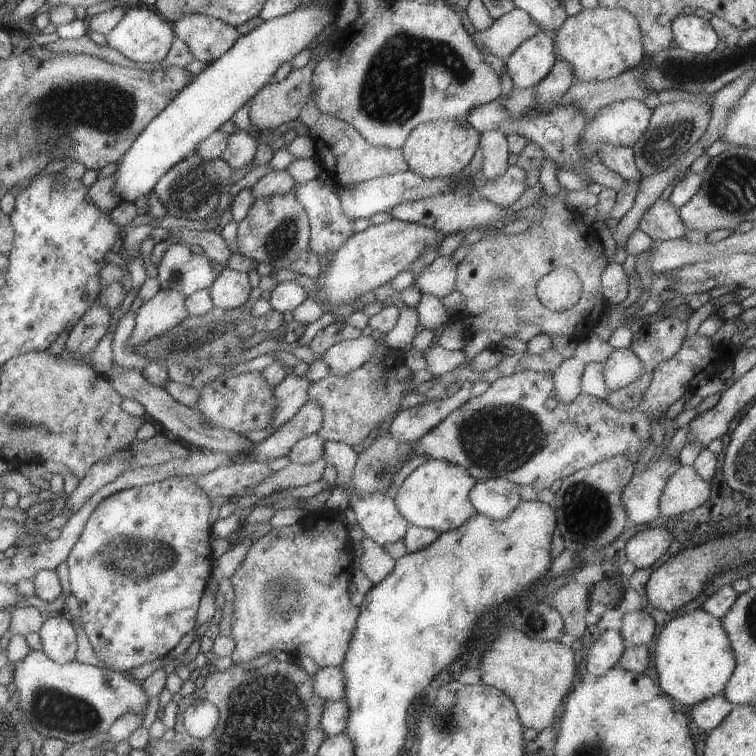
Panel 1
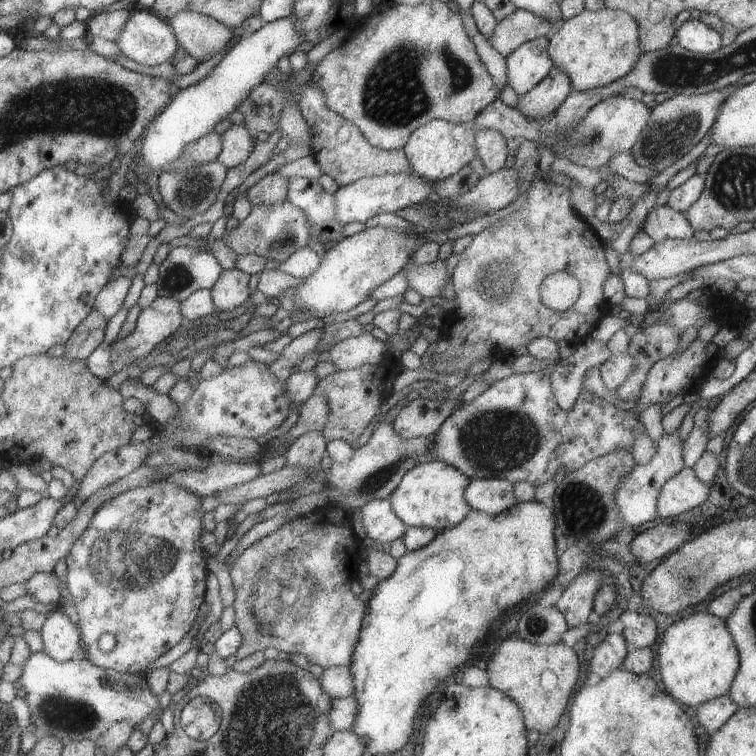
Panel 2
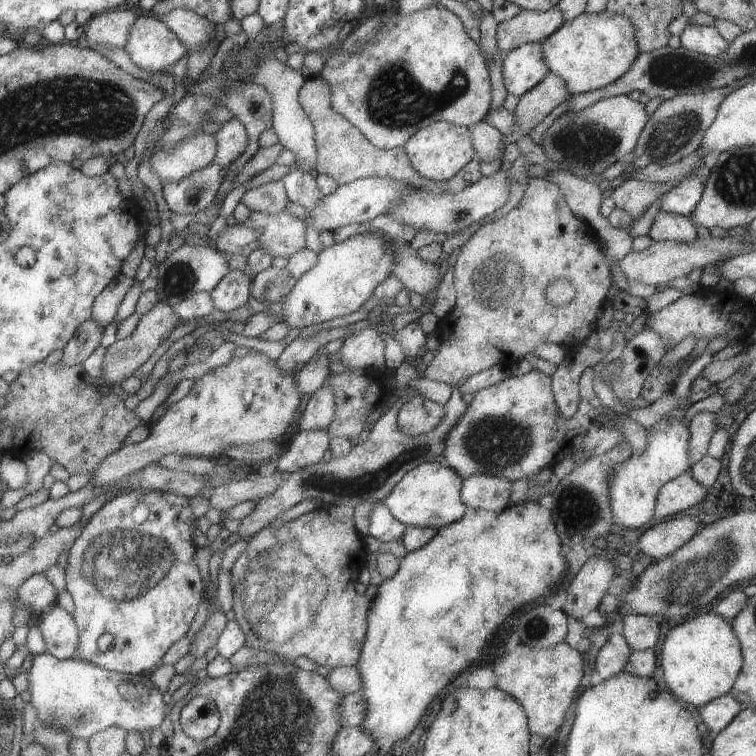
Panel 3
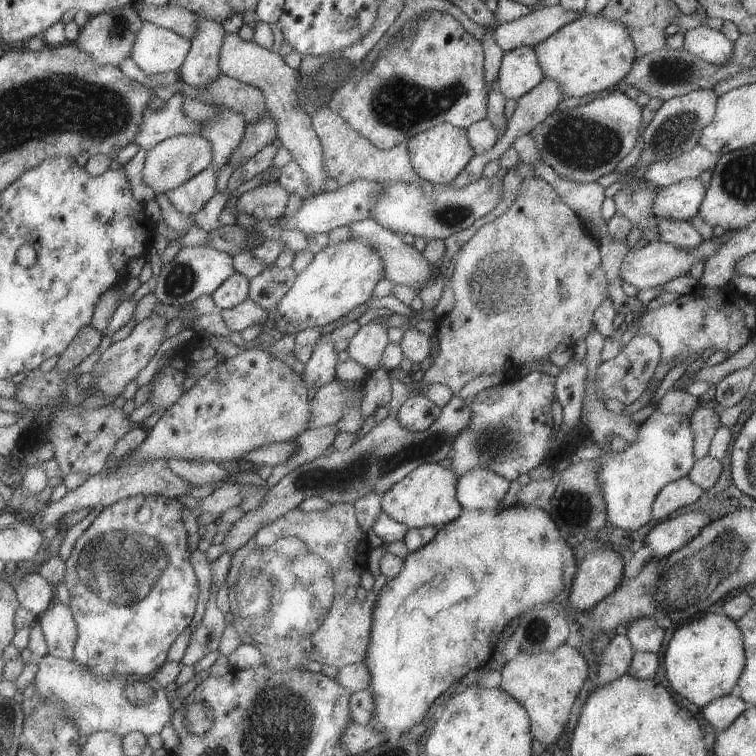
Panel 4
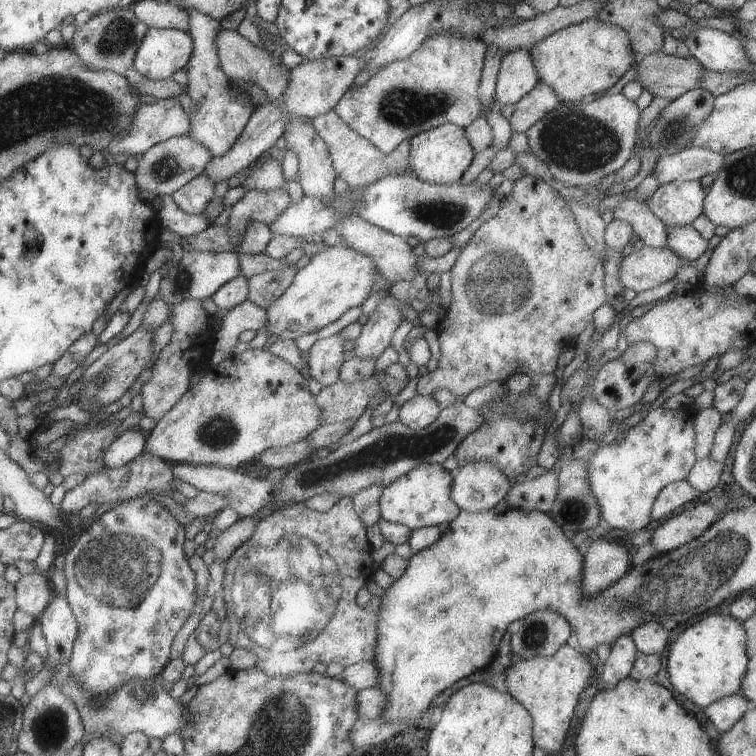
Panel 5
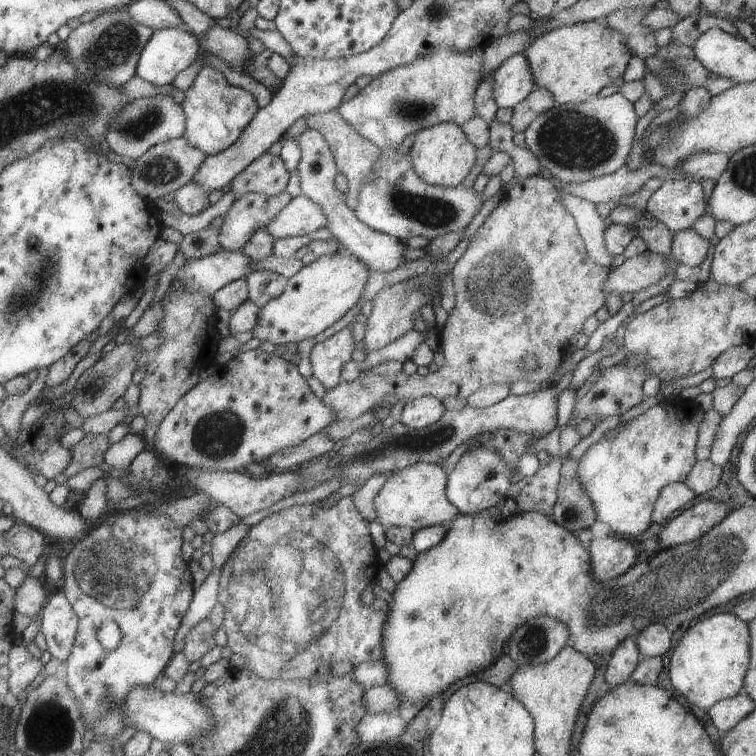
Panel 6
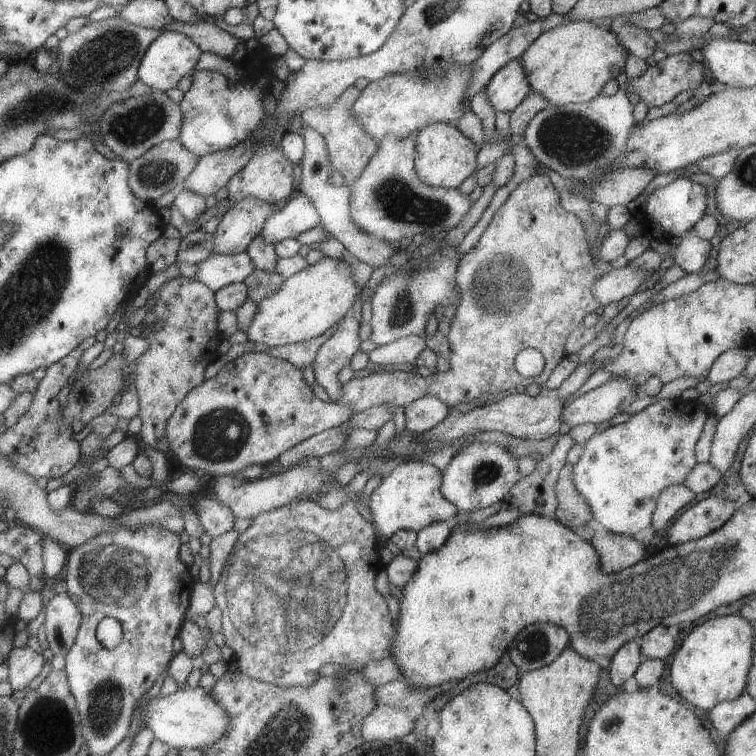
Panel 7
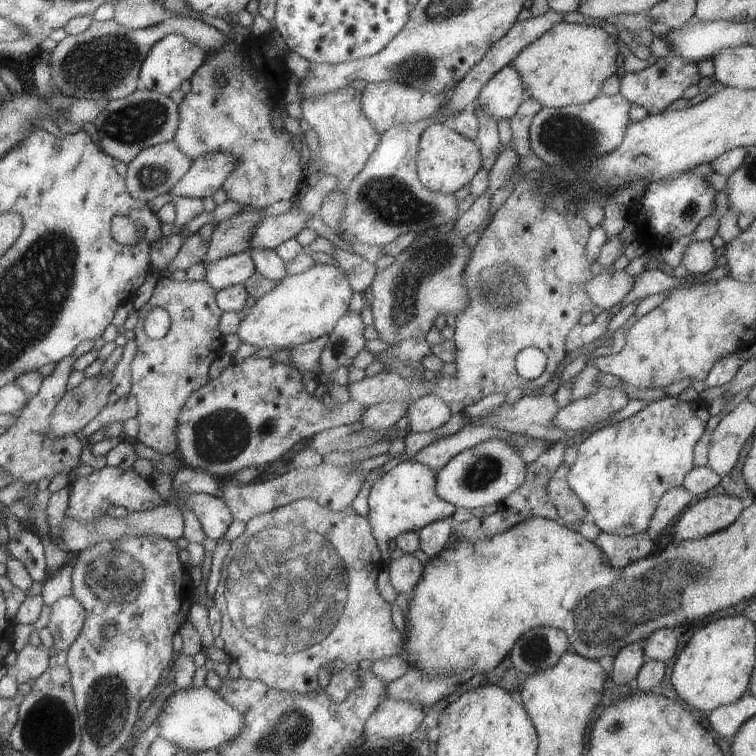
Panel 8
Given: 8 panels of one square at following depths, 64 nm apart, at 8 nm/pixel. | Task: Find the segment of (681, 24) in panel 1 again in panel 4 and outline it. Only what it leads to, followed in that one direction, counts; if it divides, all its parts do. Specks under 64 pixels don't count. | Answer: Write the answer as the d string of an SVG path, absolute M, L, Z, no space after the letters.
M702 25L684 32L683 48L710 64L724 64L734 52L734 43L720 30Z

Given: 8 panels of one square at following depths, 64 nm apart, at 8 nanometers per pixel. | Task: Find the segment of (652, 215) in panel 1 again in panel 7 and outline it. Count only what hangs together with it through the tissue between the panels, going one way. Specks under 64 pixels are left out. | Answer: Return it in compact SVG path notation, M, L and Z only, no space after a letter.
M693 231L680 236L681 241L674 251L675 265L687 273L700 273L710 258L712 245L709 240L698 238Z

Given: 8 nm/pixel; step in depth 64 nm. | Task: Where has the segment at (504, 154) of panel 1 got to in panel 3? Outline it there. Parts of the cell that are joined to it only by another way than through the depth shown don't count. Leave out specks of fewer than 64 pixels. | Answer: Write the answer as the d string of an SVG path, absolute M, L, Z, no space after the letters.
M478 119L470 125L471 142L476 157L483 162L503 160L503 135L488 122Z

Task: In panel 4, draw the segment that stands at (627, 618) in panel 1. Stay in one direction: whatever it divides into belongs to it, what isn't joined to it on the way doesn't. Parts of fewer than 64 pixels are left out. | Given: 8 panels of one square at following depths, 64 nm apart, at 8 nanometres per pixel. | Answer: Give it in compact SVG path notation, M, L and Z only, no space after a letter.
M644 617L633 619L627 626L628 640L635 651L660 652L664 642L664 632L655 619Z

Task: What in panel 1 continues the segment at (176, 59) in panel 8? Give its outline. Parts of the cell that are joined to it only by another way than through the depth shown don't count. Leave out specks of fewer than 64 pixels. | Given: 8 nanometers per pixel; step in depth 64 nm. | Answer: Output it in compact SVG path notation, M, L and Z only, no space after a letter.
M144 3L125 7L122 20L104 37L108 46L116 48L130 60L144 64L162 62L170 52L172 42L177 38L173 23L164 19L153 6Z

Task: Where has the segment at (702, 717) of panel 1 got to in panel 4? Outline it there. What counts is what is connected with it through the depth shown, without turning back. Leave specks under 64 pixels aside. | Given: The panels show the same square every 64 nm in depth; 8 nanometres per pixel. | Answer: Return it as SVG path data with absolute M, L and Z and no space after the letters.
M733 693L709 702L703 708L702 714L719 733L726 730L742 712L746 712L750 707L750 703L744 702L737 693Z

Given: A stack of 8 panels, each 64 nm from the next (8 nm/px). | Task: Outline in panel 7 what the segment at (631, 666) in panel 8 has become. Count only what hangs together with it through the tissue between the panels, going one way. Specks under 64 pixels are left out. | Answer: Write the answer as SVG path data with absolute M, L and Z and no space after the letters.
M630 640L623 644L611 658L609 677L616 688L623 688L628 678L634 676L644 656L637 640Z

